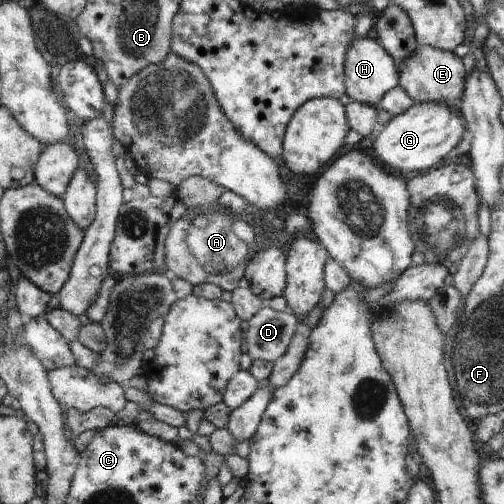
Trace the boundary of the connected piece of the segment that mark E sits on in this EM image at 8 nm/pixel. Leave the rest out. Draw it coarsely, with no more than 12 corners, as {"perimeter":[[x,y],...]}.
{"perimeter":[[417,46],[399,63],[398,86],[413,103],[457,108],[461,59]]}

